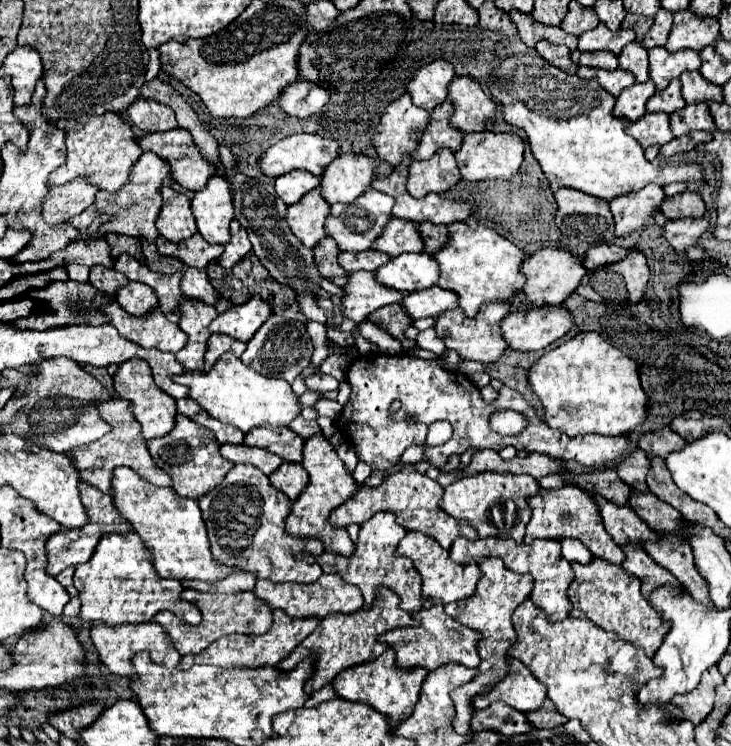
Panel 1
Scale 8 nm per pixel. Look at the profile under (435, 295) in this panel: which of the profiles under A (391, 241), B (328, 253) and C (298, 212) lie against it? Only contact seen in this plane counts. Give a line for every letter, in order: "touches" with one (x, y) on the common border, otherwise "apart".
A: apart
B: apart
C: apart

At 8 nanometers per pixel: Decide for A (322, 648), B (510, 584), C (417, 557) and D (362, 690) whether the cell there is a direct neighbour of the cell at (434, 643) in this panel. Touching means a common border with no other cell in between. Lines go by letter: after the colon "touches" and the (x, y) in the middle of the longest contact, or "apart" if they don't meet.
A: touches (401, 627)
B: touches (467, 627)
C: touches (433, 605)
D: touches (405, 669)

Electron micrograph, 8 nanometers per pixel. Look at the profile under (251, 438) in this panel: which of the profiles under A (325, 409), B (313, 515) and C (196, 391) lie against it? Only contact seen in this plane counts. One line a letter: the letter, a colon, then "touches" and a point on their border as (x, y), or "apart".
A: apart
B: touches (302, 451)
C: touches (266, 424)

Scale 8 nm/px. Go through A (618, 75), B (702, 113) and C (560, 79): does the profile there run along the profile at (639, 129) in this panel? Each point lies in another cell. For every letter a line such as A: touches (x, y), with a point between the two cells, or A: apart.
A: apart
B: touches (670, 127)
C: touches (633, 137)

